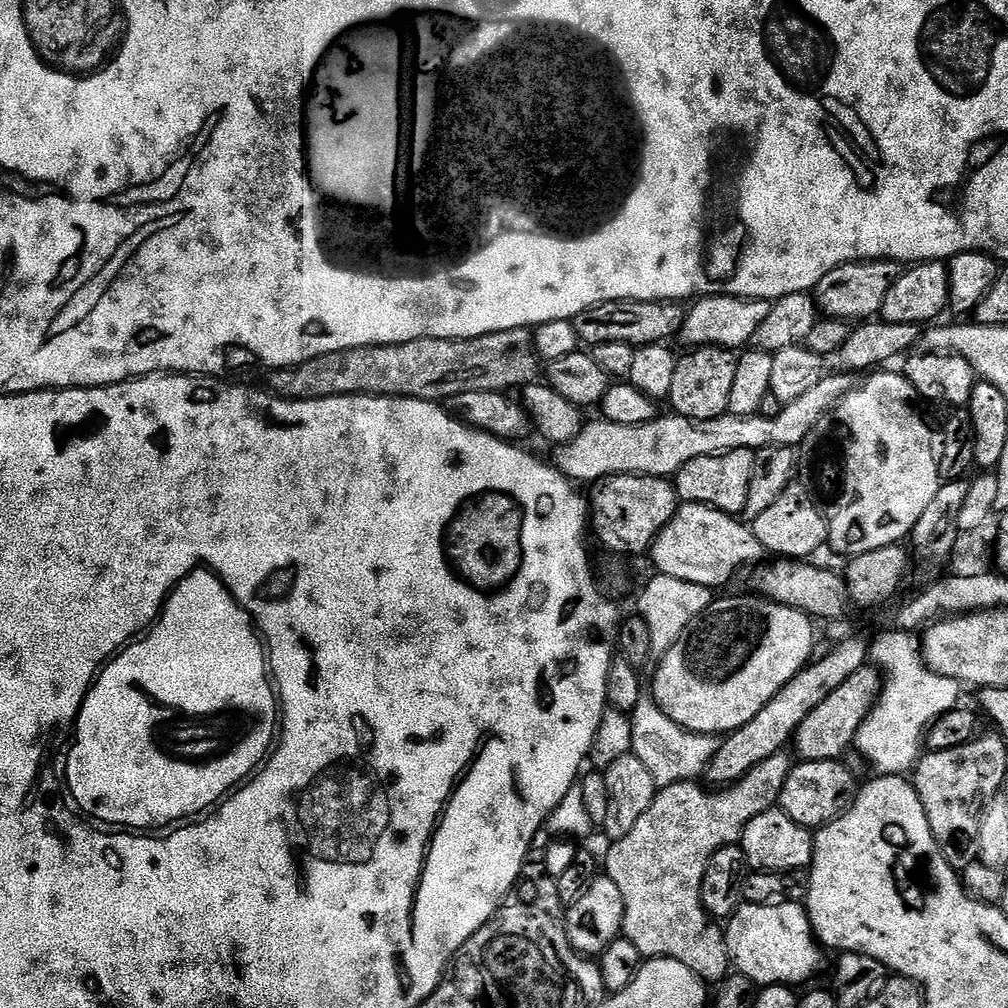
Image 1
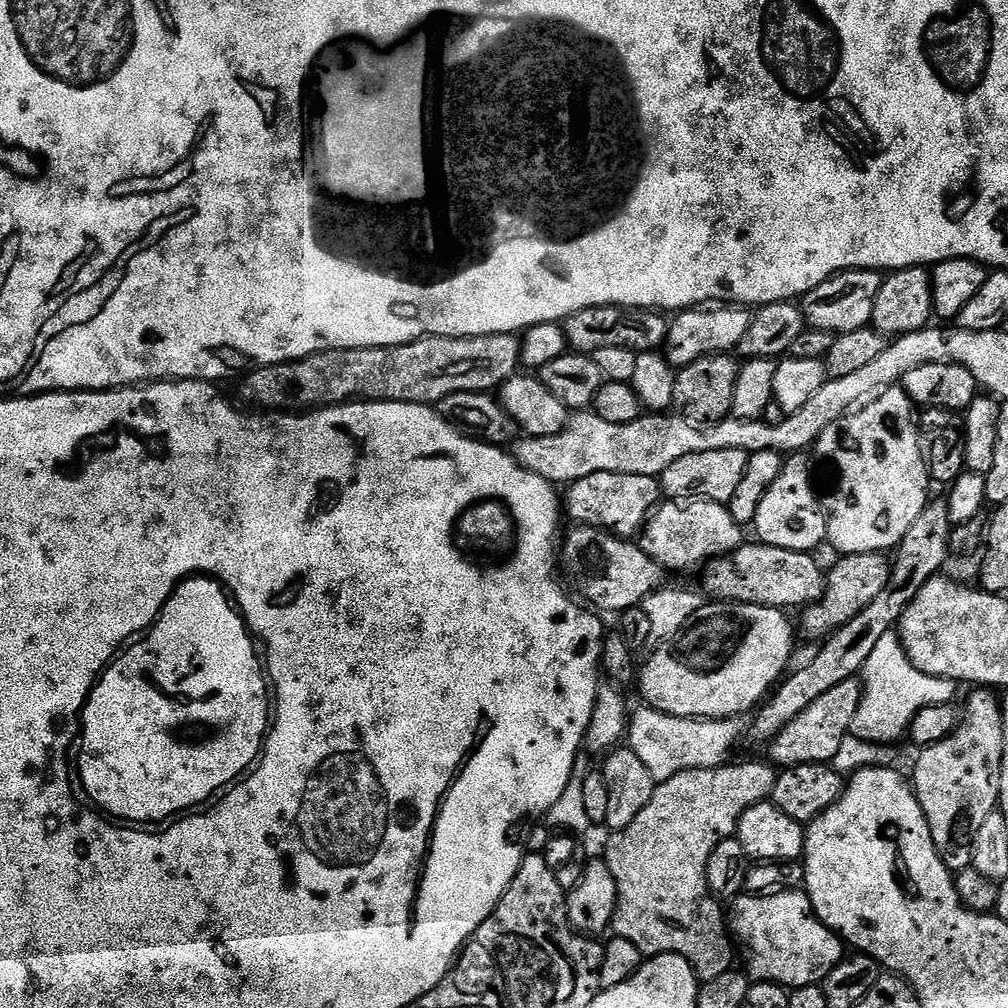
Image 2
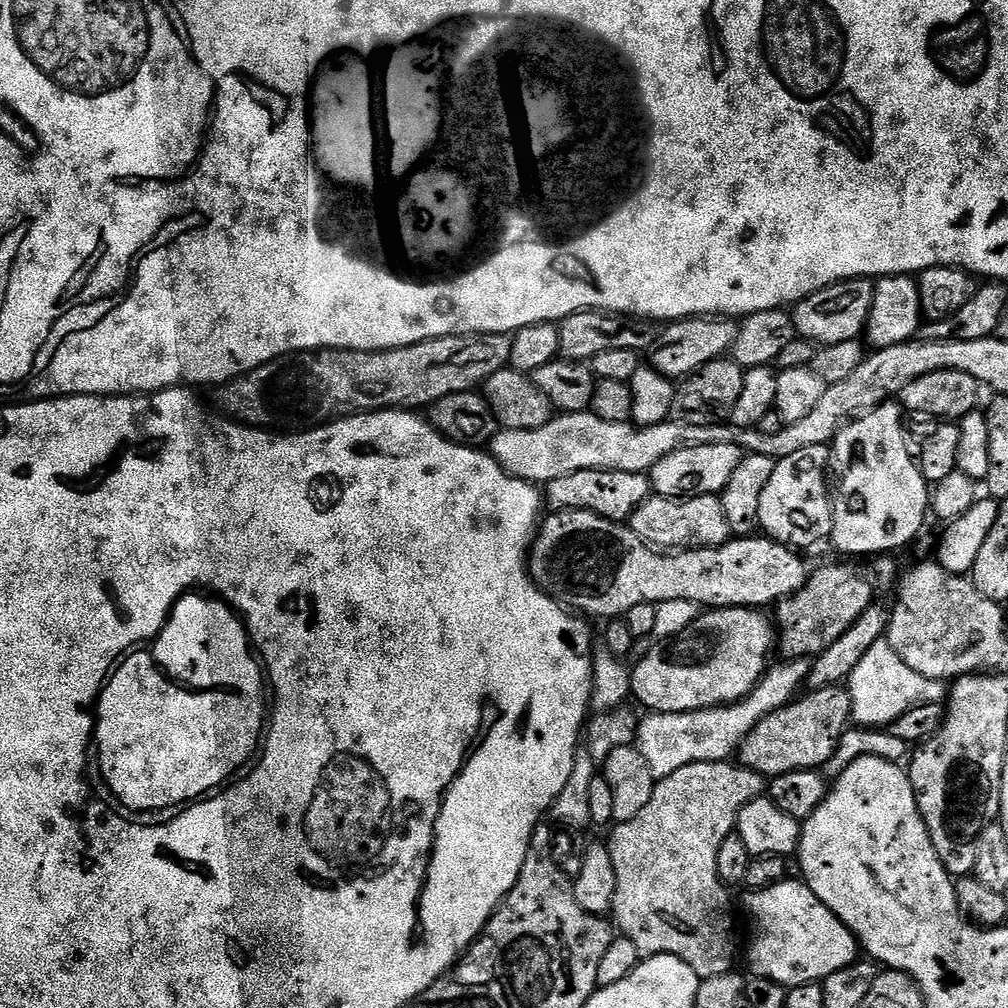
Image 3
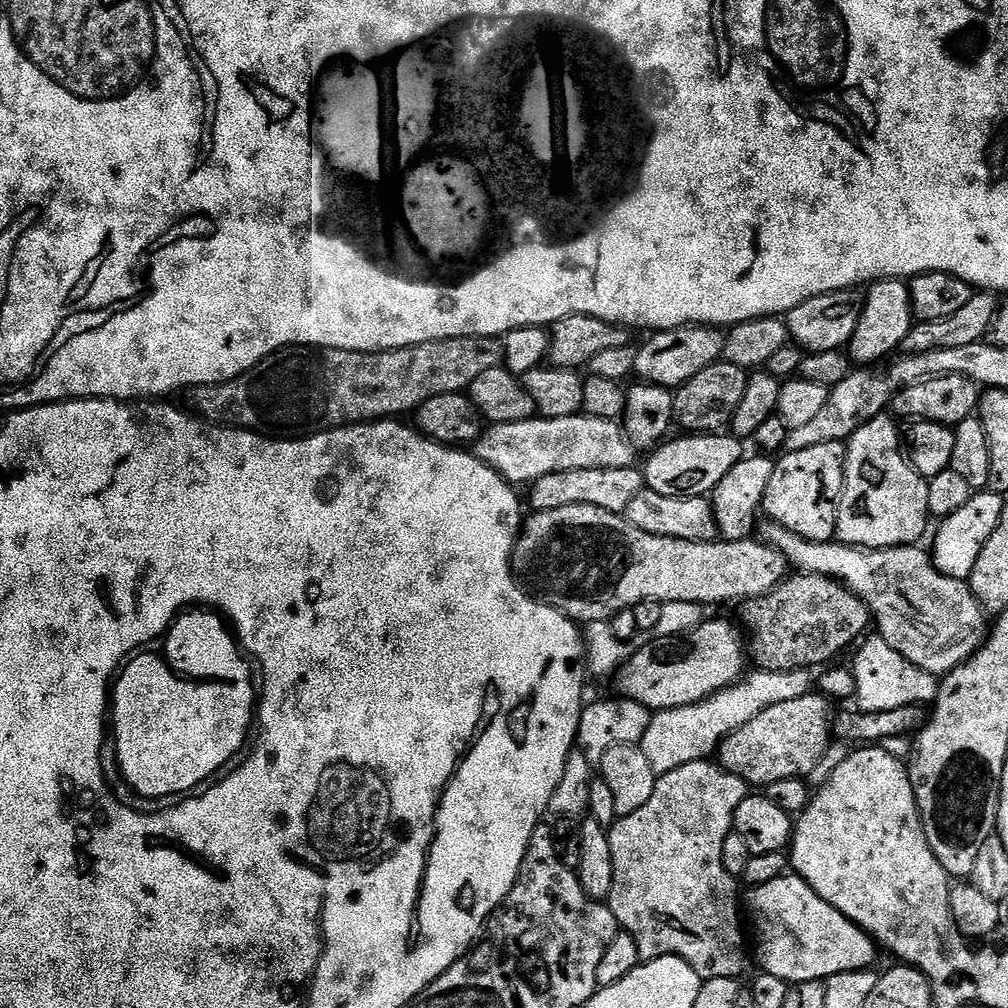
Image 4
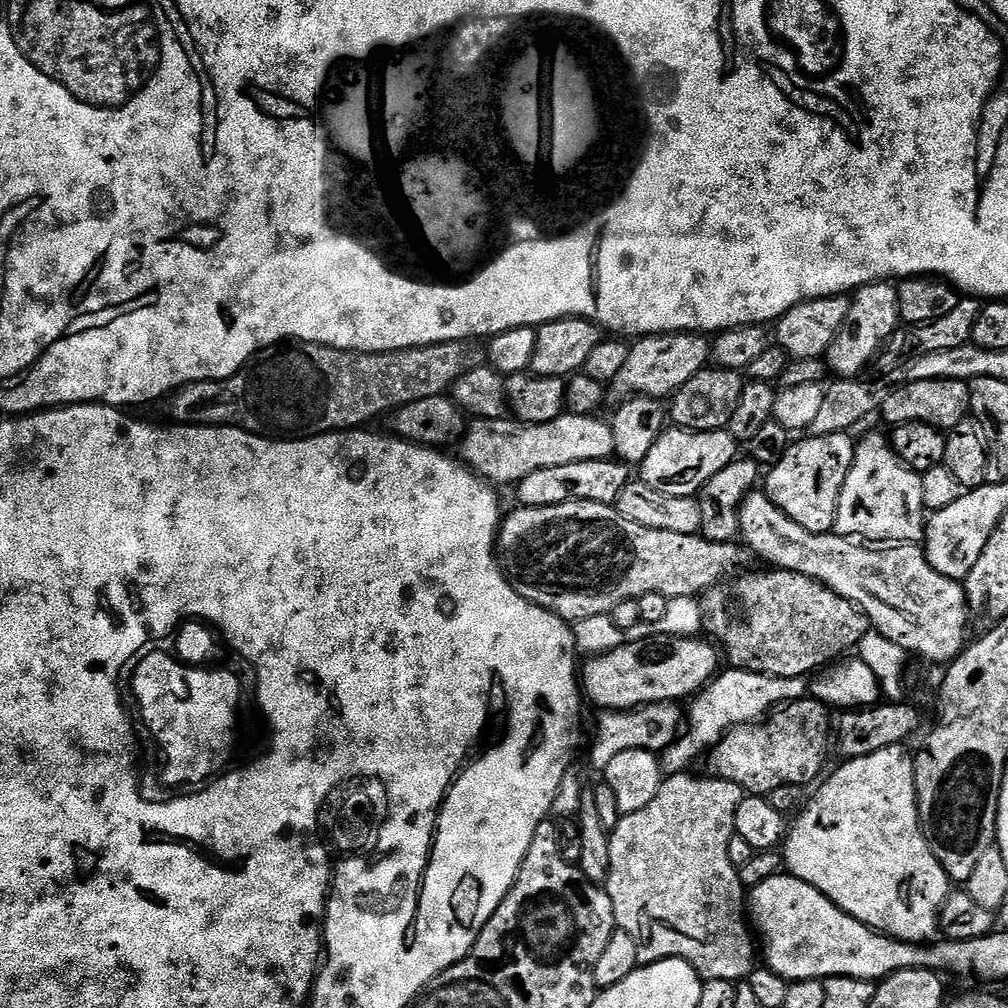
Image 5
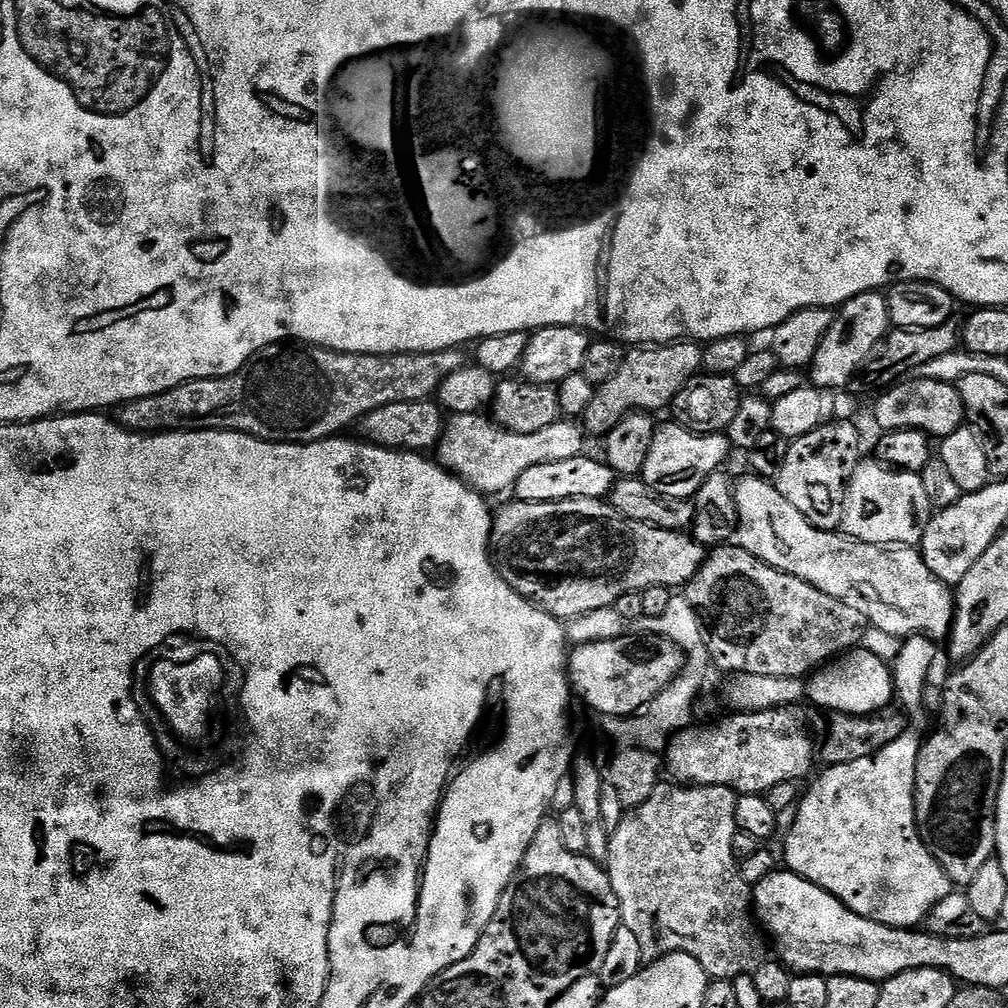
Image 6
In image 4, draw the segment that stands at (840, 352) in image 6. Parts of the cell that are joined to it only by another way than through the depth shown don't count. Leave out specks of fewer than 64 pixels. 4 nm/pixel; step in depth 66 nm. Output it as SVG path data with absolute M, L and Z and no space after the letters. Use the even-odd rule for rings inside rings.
M885 278L869 283L864 296L864 309L858 318L852 340L846 346L849 360L856 366L876 366L887 361L893 355L891 352L899 349L906 334L910 334L913 323L910 294L903 279Z

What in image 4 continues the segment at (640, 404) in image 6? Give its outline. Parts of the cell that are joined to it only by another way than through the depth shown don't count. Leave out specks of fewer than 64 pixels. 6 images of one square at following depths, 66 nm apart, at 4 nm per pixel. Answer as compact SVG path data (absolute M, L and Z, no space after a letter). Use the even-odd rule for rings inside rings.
M690 324L687 328L657 331L644 345L636 348L635 375L641 381L657 384L669 390L681 388L698 370L715 364L724 355L725 333L716 326Z

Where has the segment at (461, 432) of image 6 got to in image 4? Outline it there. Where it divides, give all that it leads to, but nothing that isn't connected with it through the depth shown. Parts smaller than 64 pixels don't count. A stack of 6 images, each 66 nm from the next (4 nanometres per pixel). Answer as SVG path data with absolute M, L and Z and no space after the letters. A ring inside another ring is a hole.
M581 414L553 420L533 418L526 422L488 424L474 445L474 455L509 484L528 486L546 474L562 470L630 468L637 463L638 452L617 421Z

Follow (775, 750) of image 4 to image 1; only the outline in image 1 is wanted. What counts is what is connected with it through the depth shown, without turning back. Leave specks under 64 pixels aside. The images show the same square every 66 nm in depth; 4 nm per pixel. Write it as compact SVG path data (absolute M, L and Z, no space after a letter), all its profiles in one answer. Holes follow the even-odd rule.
M865 666L855 674L850 674L802 726L798 726L794 737L795 755L800 760L813 760L822 762L823 760L840 760L843 752L847 748L851 749L856 742L858 726L866 722L866 718L871 714L873 706L878 702L881 690L884 689L884 678L879 668L875 666Z

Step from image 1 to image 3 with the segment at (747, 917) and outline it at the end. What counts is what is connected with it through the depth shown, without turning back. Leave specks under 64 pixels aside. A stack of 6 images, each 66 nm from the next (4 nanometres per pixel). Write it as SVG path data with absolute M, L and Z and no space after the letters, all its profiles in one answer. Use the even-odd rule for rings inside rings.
M795 879L743 893L744 912L752 931L752 941L748 944L751 975L773 980L787 989L823 982L830 974L856 963L858 959L856 935L820 903L807 884Z

